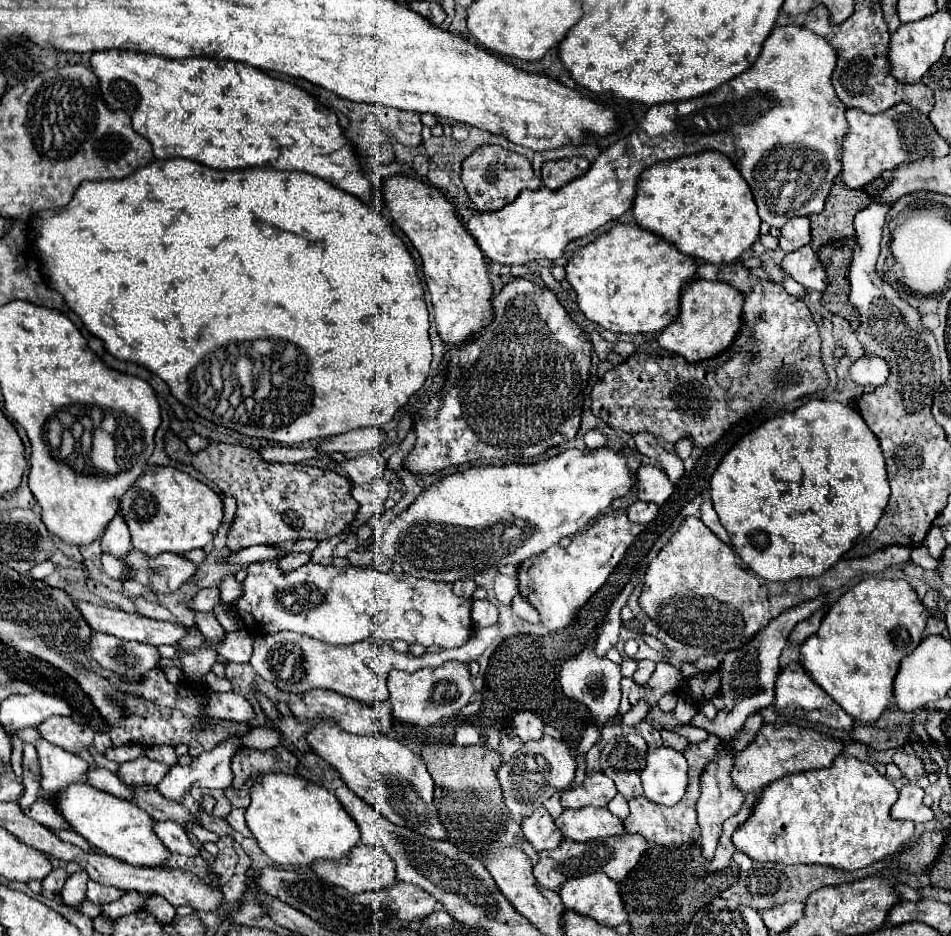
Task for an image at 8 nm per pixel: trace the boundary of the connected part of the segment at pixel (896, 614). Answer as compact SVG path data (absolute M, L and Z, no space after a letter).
M866 578L826 610L820 628L800 648L800 664L846 714L876 722L892 702L892 682L900 660L922 640L926 618L928 610L908 582Z

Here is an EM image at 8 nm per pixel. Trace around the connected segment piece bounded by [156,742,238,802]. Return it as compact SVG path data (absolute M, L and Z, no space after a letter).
M222 742L222 746L194 758L190 766L174 766L158 784L158 794L166 800L182 802L194 786L200 788L210 784L210 788L226 790L232 784L230 758L234 756L234 750L238 750L238 742Z

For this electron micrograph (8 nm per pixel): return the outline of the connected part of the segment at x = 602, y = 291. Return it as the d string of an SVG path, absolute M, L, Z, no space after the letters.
M618 224L610 232L602 234L594 242L578 248L566 264L566 280L578 296L580 312L590 320L612 330L616 334L646 334L660 332L666 328L678 314L678 296L684 282L692 280L696 274L696 264L690 256L682 256L674 246L662 242L658 236L642 230L640 226Z

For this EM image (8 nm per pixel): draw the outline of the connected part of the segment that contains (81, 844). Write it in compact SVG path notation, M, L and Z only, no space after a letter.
M66 830L66 832L56 832L56 834L60 836L60 840L68 842L68 844L74 844L74 846L78 846L78 848L84 850L84 852L92 852L92 846L90 846L78 832L74 832L74 830Z

